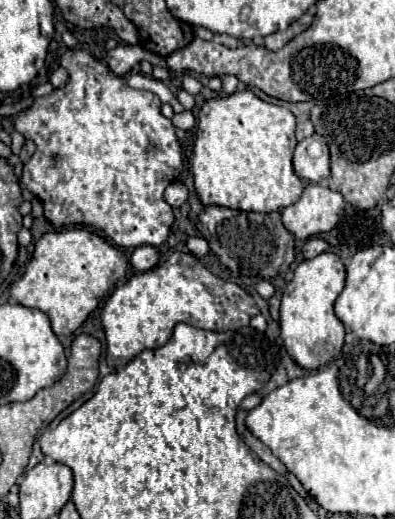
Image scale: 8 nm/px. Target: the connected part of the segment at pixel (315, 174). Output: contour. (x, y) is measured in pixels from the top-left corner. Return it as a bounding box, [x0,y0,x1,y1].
[293,134,329,182]

